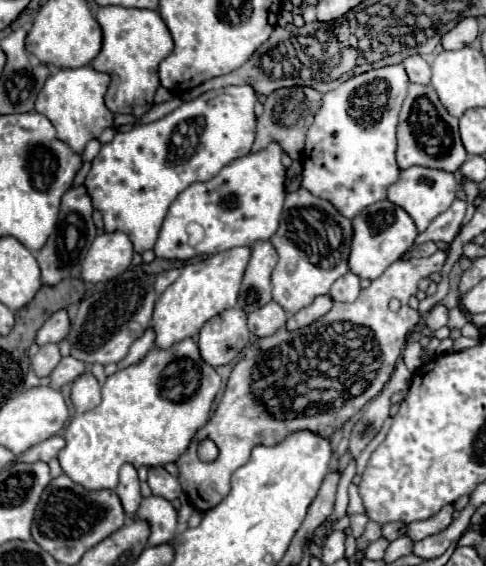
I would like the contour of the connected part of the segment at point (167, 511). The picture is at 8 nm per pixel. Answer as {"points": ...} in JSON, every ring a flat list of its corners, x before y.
{"points":[[151,495,151,497,143,499,137,517,141,521,147,521,153,527,159,527,165,523,165,535,149,535,149,545,169,543,173,539,175,529,177,529,177,511,171,505,171,501]]}

